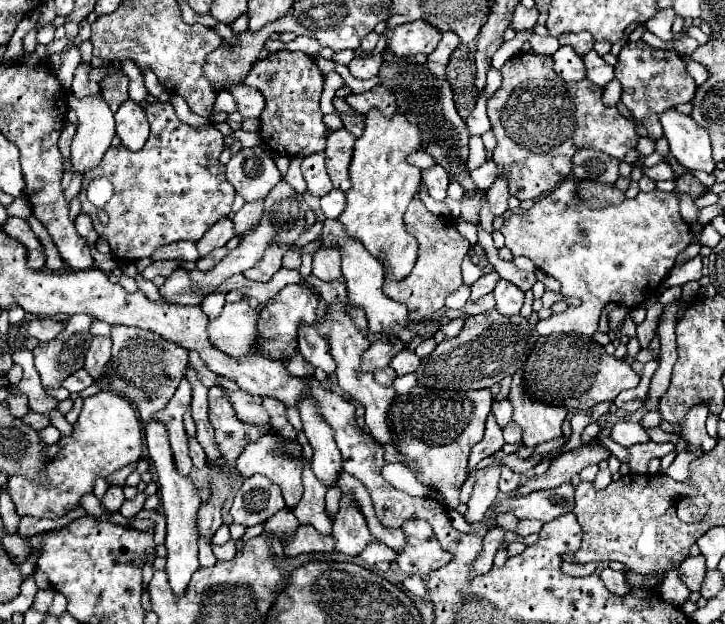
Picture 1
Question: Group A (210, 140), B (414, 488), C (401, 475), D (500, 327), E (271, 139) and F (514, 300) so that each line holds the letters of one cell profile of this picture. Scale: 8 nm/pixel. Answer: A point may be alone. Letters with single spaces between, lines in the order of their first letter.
A
B C
D
E
F

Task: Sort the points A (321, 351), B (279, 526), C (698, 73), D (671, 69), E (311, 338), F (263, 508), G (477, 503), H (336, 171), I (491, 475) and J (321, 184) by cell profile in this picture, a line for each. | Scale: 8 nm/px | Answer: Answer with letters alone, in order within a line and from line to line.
A E
B
C
D
F
G I
H
J

